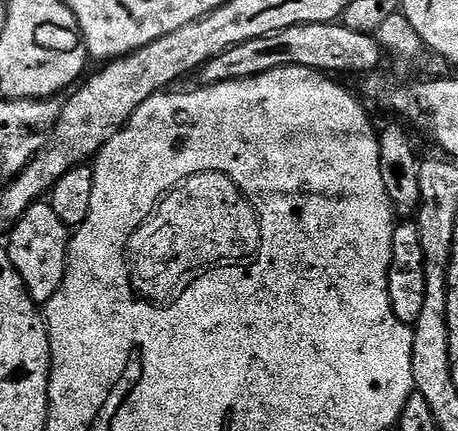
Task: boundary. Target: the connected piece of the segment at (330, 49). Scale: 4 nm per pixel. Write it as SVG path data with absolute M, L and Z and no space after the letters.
M340 21L311 23L294 25L266 37L254 37L254 41L242 41L242 45L234 45L234 49L226 49L226 53L218 53L218 57L203 63L194 79L200 87L213 87L226 81L246 81L283 67L305 67L332 77L368 75L379 69L383 59L386 59L386 52L376 35L354 33L354 29L346 29Z

